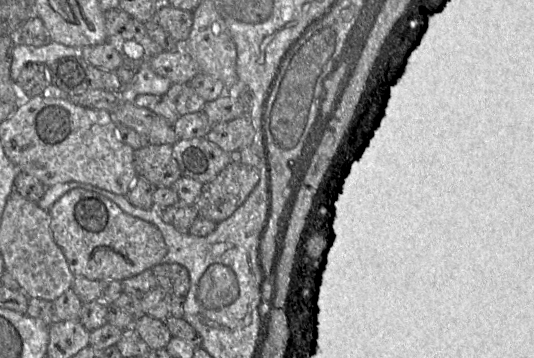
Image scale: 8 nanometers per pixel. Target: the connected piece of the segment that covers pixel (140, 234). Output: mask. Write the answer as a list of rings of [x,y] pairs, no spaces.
[[[73,189],[63,195],[48,212],[54,241],[65,255],[74,276],[93,281],[121,282],[166,261],[167,245],[160,230],[152,223],[129,215],[98,193]]]

